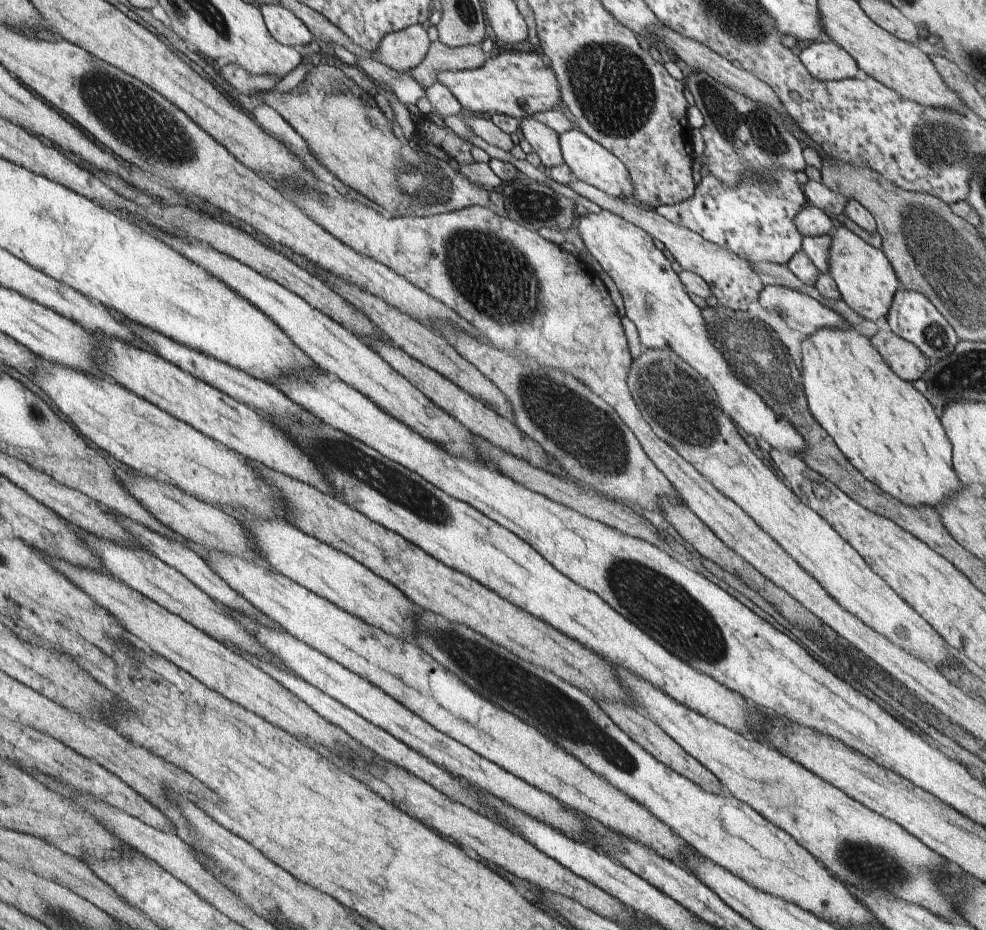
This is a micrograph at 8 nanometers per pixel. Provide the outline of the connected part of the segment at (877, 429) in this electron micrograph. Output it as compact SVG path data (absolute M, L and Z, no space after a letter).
M822 327L816 329L806 340L801 342L802 366L801 380L807 398L808 408L811 415L817 420L822 428L834 439L838 448L844 453L844 456L870 481L884 489L889 495L900 500L901 503L907 505L930 505L934 508L943 503L950 495L954 495L956 491L962 488L961 482L956 476L953 469L952 447L948 437L944 432L939 416L935 413L933 404L918 391L912 382L902 380L884 360L884 357L873 347L871 340L858 333L854 327Z

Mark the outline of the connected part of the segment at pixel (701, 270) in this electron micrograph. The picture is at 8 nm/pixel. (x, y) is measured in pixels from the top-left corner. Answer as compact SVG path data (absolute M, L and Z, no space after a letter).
M576 178L568 181L566 185L572 188L576 194L580 194L580 196L584 196L584 198L588 198L588 200L598 204L601 210L607 210L612 214L624 217L624 220L639 225L652 238L658 238L672 253L672 256L682 266L683 270L696 272L698 276L701 276L706 281L713 296L717 298L717 302L720 302L722 307L735 308L737 311L747 311L748 306L754 300L759 300L760 291L766 285L762 282L760 276L753 271L753 264L749 263L748 259L742 258L735 252L726 250L702 238L700 234L686 227L670 222L656 211L653 212L642 208L642 206L636 206L631 199L613 197Z

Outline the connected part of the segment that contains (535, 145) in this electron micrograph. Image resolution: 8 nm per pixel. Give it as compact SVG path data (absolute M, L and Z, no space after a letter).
M534 117L519 119L519 127L533 151L540 157L542 169L565 162L559 145L559 134Z

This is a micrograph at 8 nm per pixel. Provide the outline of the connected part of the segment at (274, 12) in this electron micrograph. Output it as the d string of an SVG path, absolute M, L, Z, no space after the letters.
M263 4L260 8L265 16L267 28L271 29L271 35L277 41L294 48L308 48L308 44L312 42L312 32L299 16L283 5Z

